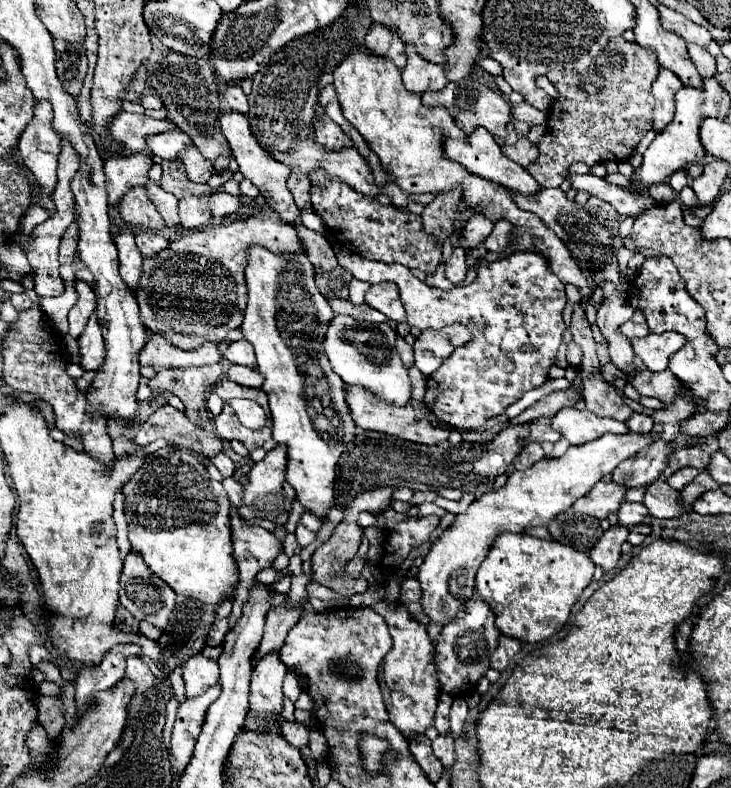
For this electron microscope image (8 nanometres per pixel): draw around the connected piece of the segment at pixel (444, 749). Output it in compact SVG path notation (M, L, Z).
M448 732L446 736L436 736L434 740L432 740L432 750L434 750L434 754L438 756L438 760L448 768L450 764L454 764L454 738L452 738L452 734Z

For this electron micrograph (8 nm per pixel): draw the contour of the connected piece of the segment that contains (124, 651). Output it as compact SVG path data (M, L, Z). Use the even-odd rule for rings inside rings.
M118 644L106 652L104 660L94 670L88 670L88 668L78 670L78 678L76 678L78 710L90 706L92 694L96 694L100 690L108 690L118 680L122 680L124 670L126 670L126 658L140 656L140 654L142 654L142 650L136 644Z

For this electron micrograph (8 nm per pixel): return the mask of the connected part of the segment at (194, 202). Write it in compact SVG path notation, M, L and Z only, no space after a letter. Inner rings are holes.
M210 194L202 196L190 196L186 200L180 200L180 226L186 230L202 230L206 222L210 220L210 208L208 208Z

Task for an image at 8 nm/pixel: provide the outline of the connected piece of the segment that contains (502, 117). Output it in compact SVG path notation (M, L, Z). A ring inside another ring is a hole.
M466 78L462 82L450 82L442 92L426 92L426 96L422 96L422 104L426 108L436 108L436 106L448 108L456 126L462 128L466 134L472 134L478 126L484 126L490 134L498 138L508 136L506 124L510 122L510 102L502 98L498 92L492 92L488 86L482 86L472 78Z

